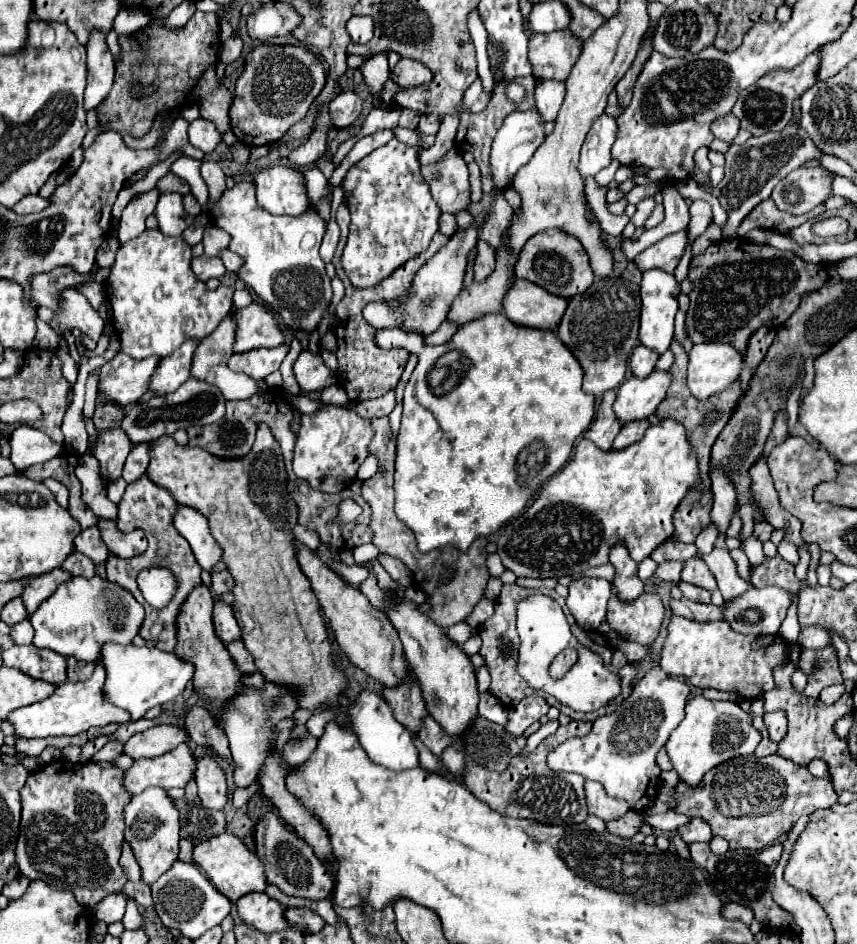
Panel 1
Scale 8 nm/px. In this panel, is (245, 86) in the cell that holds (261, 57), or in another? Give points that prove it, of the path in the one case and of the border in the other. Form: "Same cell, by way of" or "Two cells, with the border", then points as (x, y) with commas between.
Same cell, by way of (250, 69)

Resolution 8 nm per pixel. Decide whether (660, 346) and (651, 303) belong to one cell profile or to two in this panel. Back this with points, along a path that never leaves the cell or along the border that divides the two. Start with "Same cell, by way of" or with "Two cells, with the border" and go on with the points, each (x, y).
Same cell, by way of (661, 335)

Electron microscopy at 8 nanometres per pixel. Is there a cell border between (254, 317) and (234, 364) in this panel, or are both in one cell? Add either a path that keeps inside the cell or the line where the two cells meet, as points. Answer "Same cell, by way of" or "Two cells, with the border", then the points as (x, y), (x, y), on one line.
Two cells, with the border (235, 352), (245, 353), (246, 351), (252, 351), (252, 349), (274, 348), (283, 345)

